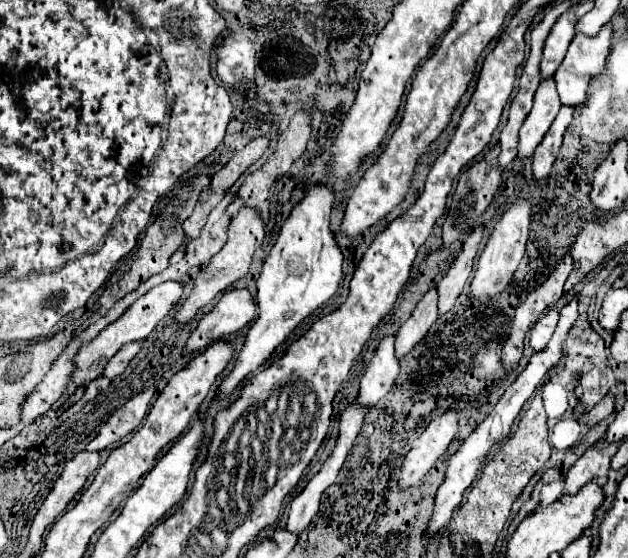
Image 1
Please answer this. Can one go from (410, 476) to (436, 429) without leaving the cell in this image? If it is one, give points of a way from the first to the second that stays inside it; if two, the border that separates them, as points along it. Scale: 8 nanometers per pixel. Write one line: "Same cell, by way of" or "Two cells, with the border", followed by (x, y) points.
Same cell, by way of (407, 474)

